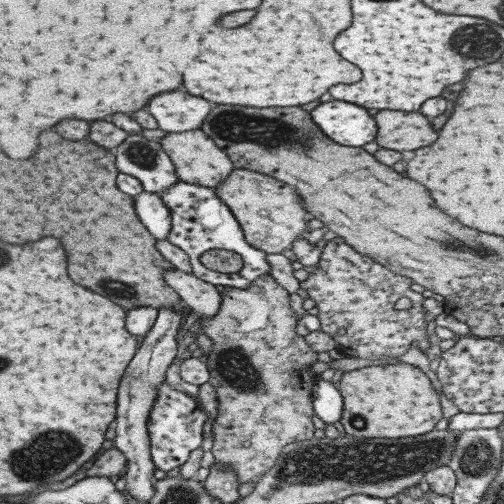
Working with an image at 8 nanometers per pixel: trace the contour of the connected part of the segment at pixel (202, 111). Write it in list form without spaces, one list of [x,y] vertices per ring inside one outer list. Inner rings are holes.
[[[174,90],[154,96],[146,109],[166,133],[186,132],[201,128],[210,112],[210,102]]]

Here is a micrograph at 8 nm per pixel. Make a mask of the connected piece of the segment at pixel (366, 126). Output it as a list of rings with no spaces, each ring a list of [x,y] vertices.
[[[332,100],[312,110],[312,120],[321,131],[342,146],[361,147],[376,138],[376,122],[366,108]]]

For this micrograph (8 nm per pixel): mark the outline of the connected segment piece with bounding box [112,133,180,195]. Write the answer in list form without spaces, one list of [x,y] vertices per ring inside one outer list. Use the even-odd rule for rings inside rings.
[[[129,133],[112,152],[115,153],[115,165],[119,172],[138,179],[146,192],[160,195],[180,181],[175,166],[160,143],[141,134]]]

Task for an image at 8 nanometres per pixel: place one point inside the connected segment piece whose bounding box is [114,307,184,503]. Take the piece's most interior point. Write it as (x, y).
(149, 367)

